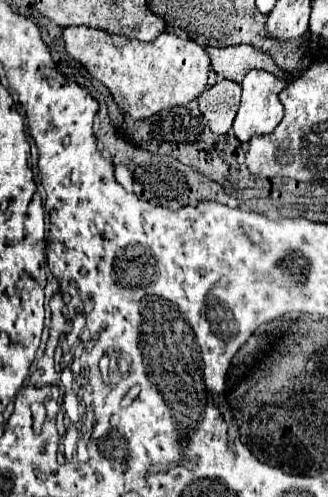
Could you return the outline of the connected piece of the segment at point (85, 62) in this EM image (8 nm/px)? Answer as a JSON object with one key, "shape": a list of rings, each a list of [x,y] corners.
{"shape":[[[68,26],[62,38],[66,52],[112,92],[124,114],[136,120],[150,118],[166,108],[186,106],[208,90],[210,54],[206,46],[180,38],[174,32],[162,32],[152,42],[140,42],[88,26]]]}

